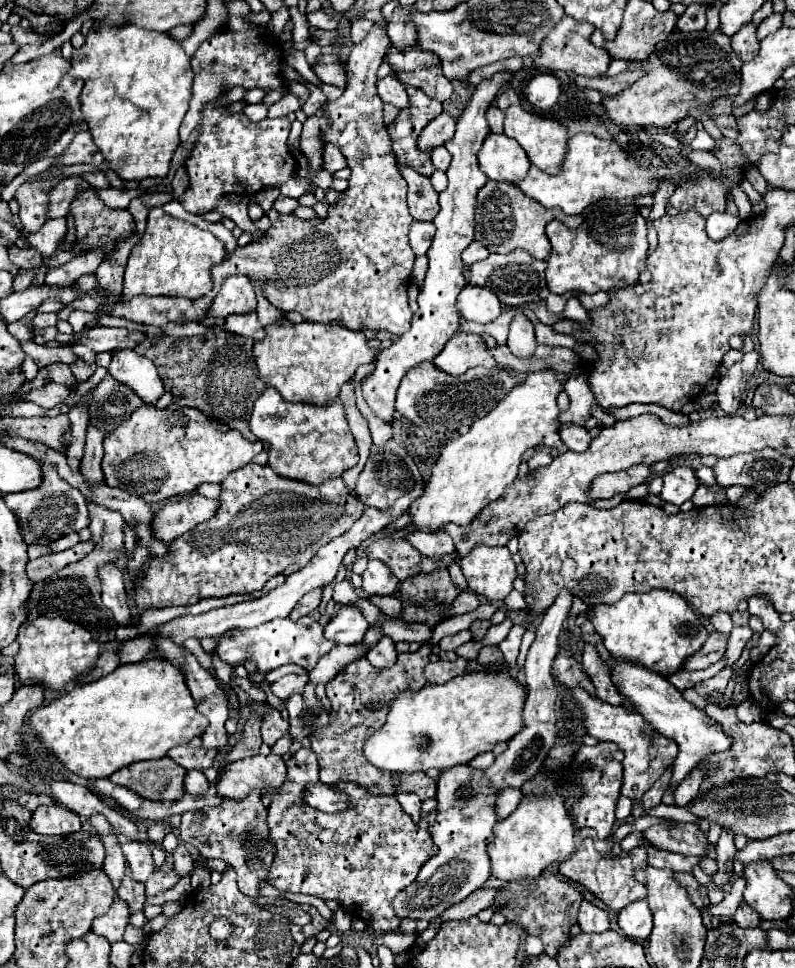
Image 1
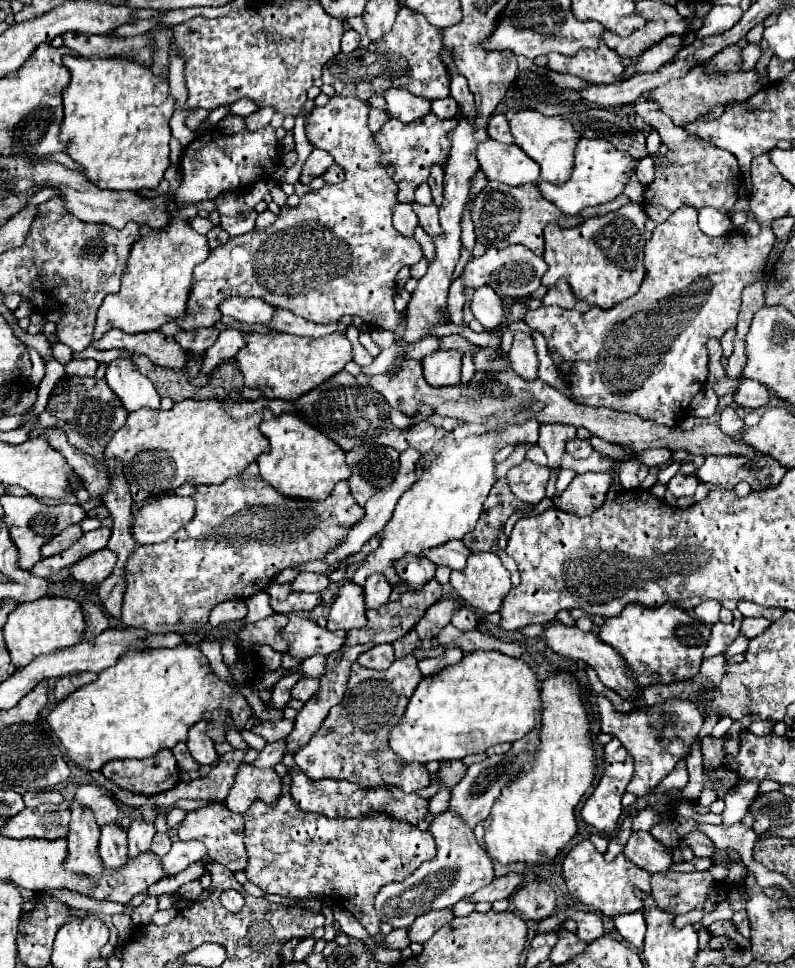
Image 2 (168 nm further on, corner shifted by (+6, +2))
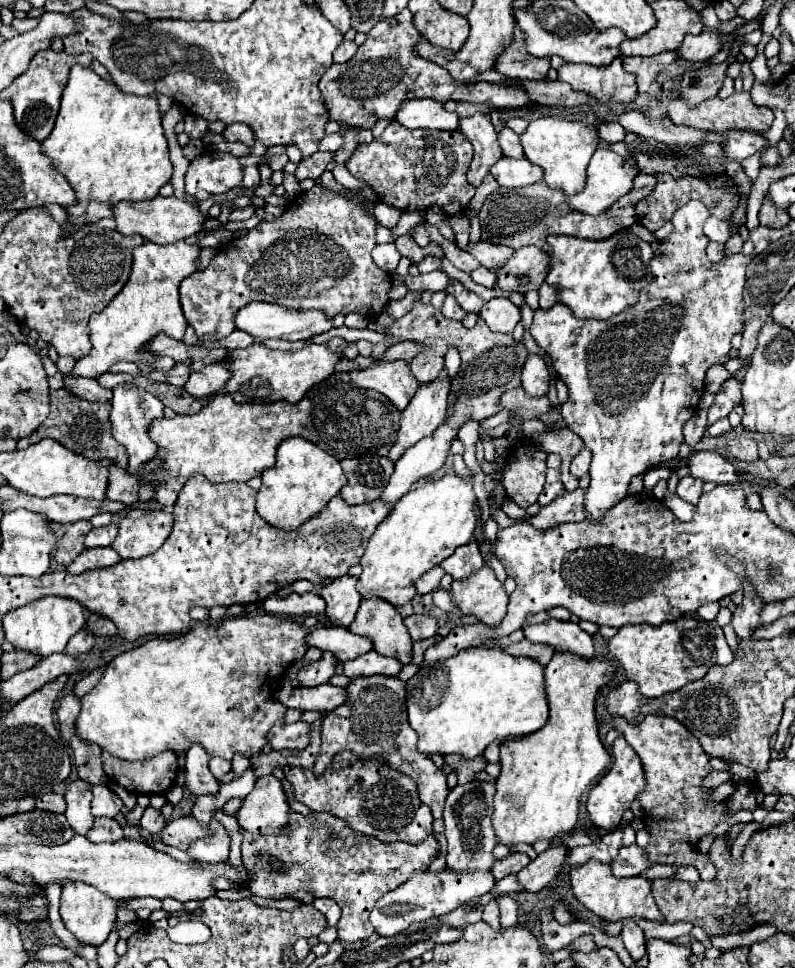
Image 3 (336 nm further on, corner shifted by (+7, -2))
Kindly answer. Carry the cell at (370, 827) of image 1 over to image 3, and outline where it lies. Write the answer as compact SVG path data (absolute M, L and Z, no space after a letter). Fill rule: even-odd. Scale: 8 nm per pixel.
M290 809L290 823L278 835L252 837L246 831L240 831L240 833L244 837L244 841L242 841L242 861L244 861L246 869L256 869L254 881L250 881L250 887L248 887L250 893L260 895L260 897L268 897L268 899L284 899L284 897L292 897L296 891L310 891L314 897L334 899L342 909L342 917L340 917L340 923L338 923L338 939L342 943L356 943L356 941L370 937L374 933L374 927L370 925L368 915L370 915L374 903L384 893L396 889L406 879L410 879L416 871L426 871L428 865L438 855L438 841L434 839L434 835L428 835L426 841L422 841L418 845L410 845L406 841L384 843L384 841L378 841L376 837L358 835L356 831L348 829L342 819L336 819L328 813L316 813L316 815L308 817L308 815L300 815L300 813ZM368 843L370 845L374 843L374 849L362 851L358 857L354 857L358 853L358 847L368 845ZM272 857L282 863L282 869L272 867Z

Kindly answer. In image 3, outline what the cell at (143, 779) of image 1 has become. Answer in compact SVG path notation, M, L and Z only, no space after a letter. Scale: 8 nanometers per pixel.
M162 751L144 761L124 761L102 753L104 773L134 795L164 795L176 781L178 761L172 751Z

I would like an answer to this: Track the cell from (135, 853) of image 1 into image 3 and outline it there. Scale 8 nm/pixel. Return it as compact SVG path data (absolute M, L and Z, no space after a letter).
M146 807L146 811L144 811L138 827L142 831L146 831L146 833L160 833L166 827L166 821L164 821L164 817L162 817L160 811L156 811L152 807Z

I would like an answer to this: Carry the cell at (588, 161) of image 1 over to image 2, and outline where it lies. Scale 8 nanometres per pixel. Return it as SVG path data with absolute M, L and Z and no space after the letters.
M583 139L575 149L575 167L573 175L563 185L551 185L547 181L539 181L539 189L543 197L555 203L565 215L577 215L585 207L595 207L607 201L613 201L623 193L623 187L631 175L633 157L625 151L619 151L607 139Z

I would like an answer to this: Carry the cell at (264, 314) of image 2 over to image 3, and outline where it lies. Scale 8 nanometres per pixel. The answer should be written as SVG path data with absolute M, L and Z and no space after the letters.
M272 303L244 305L242 309L238 309L234 323L240 331L250 333L252 337L260 337L260 339L274 337L274 339L288 339L288 341L308 339L312 335L318 335L318 333L332 329L332 321L326 319L326 315L322 311L292 311L292 309L286 309L282 305L272 305Z

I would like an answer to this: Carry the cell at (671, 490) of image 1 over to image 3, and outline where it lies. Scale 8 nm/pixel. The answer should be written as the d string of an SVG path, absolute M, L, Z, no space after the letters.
M688 475L688 477L682 477L682 479L680 479L676 493L678 493L684 501L696 505L698 499L700 499L700 495L702 495L702 485L704 485L702 481L698 481L698 479L694 479L694 477Z

